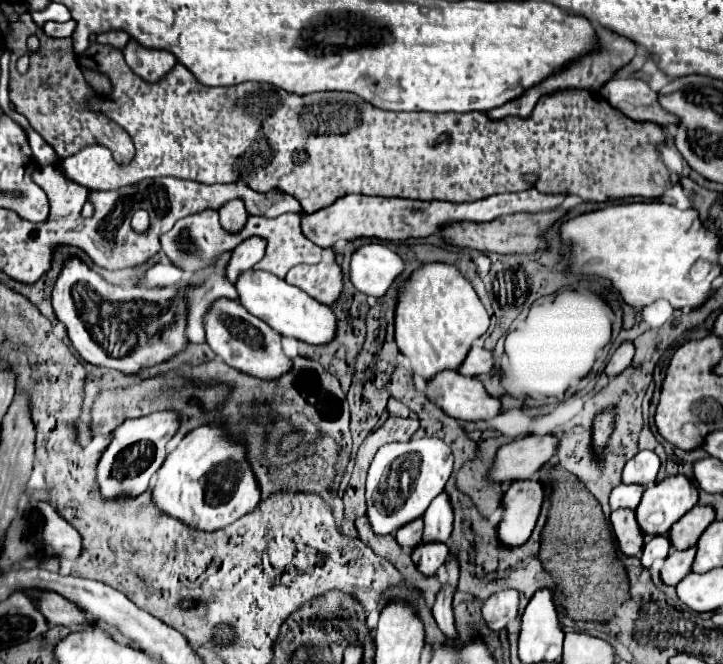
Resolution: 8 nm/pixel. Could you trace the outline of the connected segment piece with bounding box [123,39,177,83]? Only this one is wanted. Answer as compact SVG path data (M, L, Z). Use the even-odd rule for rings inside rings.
M133 39L127 43L123 55L125 55L125 61L129 63L129 67L149 83L159 81L177 63L173 53L157 51L157 49L145 49L145 47L137 45L137 41L133 41Z

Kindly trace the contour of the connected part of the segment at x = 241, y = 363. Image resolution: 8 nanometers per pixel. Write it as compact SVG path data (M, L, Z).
M227 299L213 303L213 311L209 311L209 315L205 317L205 331L207 343L215 351L215 355L221 357L229 367L239 369L245 375L265 381L277 381L293 367L293 361L281 347L281 335L261 319L251 315L241 303L231 303Z

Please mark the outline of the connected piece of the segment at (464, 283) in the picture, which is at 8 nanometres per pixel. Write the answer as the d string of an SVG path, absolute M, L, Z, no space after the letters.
M421 265L401 287L395 311L395 341L399 351L411 361L413 373L423 381L431 381L445 369L459 371L471 343L485 335L487 329L489 315L483 303L471 283L453 265Z

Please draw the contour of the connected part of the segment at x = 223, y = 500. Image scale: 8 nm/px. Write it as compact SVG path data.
M221 421L205 423L185 435L185 439L171 451L161 465L161 469L151 479L153 501L161 511L189 523L191 527L201 527L203 531L217 531L217 527L225 527L237 521L241 515L253 511L253 507L261 499L261 489L255 479L255 473L247 461L247 445L245 441L235 439Z

